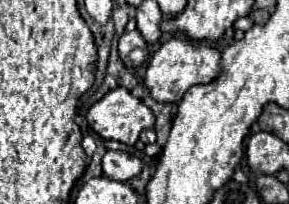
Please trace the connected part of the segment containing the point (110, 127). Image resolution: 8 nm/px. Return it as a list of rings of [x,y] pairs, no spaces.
[[[125,87],[109,91],[87,111],[89,127],[103,139],[135,145],[139,133],[155,125],[155,117],[141,99],[133,97]]]

